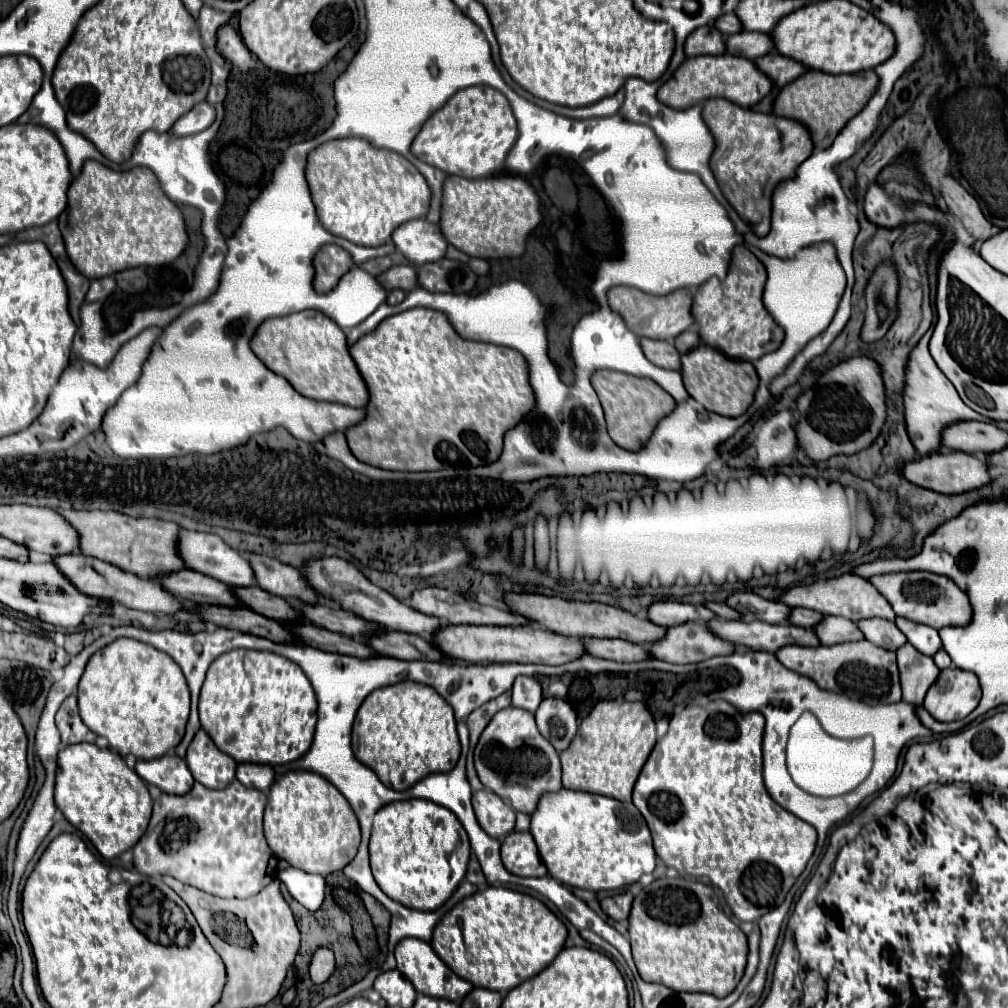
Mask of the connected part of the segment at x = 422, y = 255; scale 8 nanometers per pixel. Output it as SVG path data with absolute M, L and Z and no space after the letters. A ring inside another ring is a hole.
M412 219L398 225L390 235L390 243L416 267L442 259L448 247L438 227L426 219Z

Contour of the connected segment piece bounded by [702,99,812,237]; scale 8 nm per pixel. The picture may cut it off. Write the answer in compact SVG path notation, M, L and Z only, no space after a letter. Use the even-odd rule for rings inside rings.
M706 99L702 103L702 119L716 143L710 157L710 169L724 197L734 211L750 223L754 235L766 235L770 229L770 193L776 183L792 177L796 165L812 153L810 133L798 121L754 113L726 99Z

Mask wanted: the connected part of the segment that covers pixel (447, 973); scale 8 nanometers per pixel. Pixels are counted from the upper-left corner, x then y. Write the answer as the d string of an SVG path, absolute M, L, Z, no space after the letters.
M406 937L396 945L394 955L398 961L398 971L410 979L410 983L416 987L418 993L448 999L448 1001L460 1001L462 997L466 997L472 991L472 985L468 981L464 981L462 977L458 977L456 973L452 973L452 969L448 969L448 965L444 965L444 961L440 961L440 957L436 957L434 949L426 941Z

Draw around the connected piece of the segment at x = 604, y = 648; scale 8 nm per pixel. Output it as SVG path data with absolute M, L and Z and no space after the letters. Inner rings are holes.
M586 639L588 653L594 657L610 659L610 661L642 661L646 659L646 651L640 645L630 641L616 641L616 639Z

